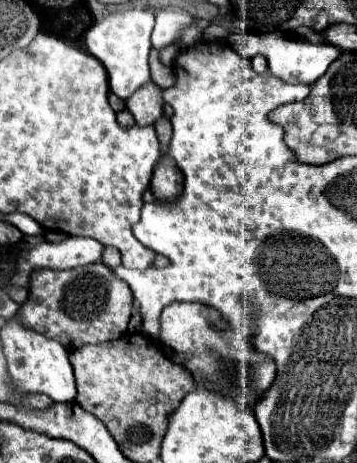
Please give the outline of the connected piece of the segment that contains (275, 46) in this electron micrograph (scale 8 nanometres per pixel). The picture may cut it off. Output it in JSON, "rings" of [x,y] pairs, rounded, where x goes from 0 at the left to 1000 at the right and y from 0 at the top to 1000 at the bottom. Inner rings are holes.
{"rings":[[[681,69],[675,73],[681,91],[675,91],[675,117],[686,125],[737,117],[754,134],[754,156],[776,168],[793,168],[804,177],[854,177],[854,181],[877,181],[888,168],[899,168],[910,160],[910,151],[922,147],[922,138],[955,117],[955,108],[922,91],[866,91],[866,86],[810,86],[810,82],[787,82],[776,73],[697,73]]]}

